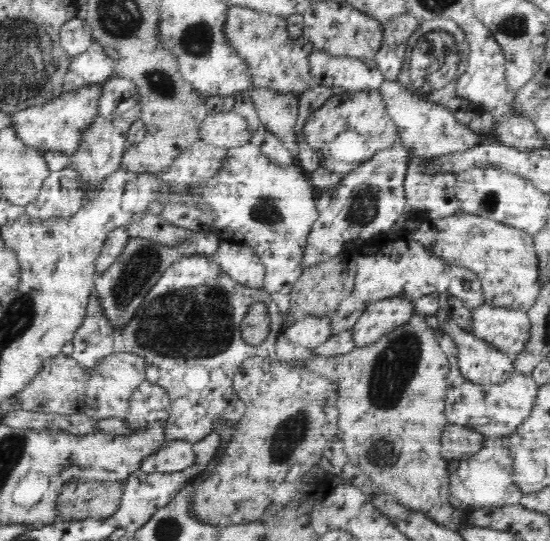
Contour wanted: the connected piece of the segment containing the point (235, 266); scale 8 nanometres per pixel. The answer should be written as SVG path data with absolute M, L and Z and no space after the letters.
M221 240L213 260L242 285L249 288L263 287L265 266L249 245Z

